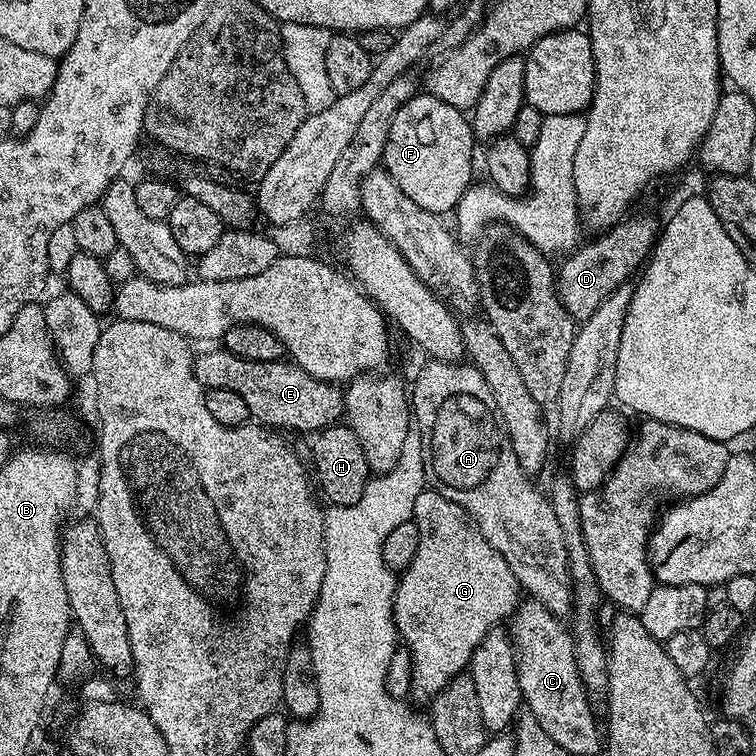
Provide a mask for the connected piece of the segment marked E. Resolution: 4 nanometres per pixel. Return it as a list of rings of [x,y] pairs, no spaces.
[[[212,346],[209,352],[204,352],[195,357],[194,367],[198,382],[204,389],[217,388],[218,390],[234,390],[246,402],[248,415],[253,421],[259,422],[273,430],[293,428],[296,432],[315,434],[321,428],[331,428],[337,423],[336,419],[344,416],[344,394],[337,385],[314,378],[289,362],[287,359],[271,360],[270,362],[254,362],[246,358],[238,358],[223,346]]]

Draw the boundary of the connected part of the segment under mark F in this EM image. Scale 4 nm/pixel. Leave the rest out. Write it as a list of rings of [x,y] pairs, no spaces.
[[[417,94],[394,114],[390,122],[390,134],[386,138],[382,167],[402,186],[402,194],[422,206],[422,210],[430,210],[437,214],[451,213],[462,194],[473,183],[472,177],[472,126],[469,117],[461,109],[442,102],[431,94]]]

